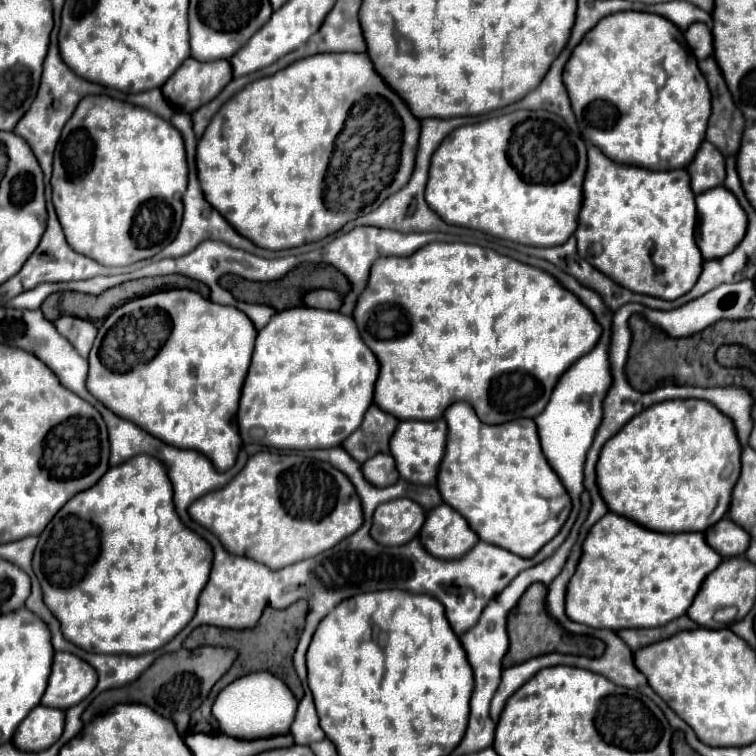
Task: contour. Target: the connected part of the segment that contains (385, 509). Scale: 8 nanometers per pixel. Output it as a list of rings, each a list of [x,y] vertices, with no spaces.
[[[409,498],[385,502],[373,514],[371,536],[385,546],[401,546],[419,536],[425,516],[423,506]]]

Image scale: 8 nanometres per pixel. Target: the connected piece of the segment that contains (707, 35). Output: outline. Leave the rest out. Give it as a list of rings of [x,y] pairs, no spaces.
[[[695,22],[685,30],[685,40],[689,42],[689,48],[693,50],[693,54],[703,60],[709,58],[713,54],[711,46],[713,46],[713,34],[711,28],[703,22]]]

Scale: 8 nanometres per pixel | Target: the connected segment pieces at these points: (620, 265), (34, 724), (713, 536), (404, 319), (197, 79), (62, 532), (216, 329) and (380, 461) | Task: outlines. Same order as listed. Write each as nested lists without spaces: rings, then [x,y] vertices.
[[[589,146],[589,166],[583,184],[583,206],[579,214],[577,248],[579,254],[597,270],[613,278],[617,284],[637,290],[639,294],[657,296],[663,300],[675,300],[687,294],[703,266],[703,256],[695,240],[697,208],[695,192],[691,190],[689,172],[681,170],[649,170],[631,164],[619,164],[607,158],[597,146]]]
[[[35,706],[21,722],[13,736],[13,744],[25,752],[39,752],[49,748],[63,734],[65,712],[51,706]]]
[[[731,518],[707,528],[705,538],[721,556],[743,556],[751,544],[751,536]]]
[[[433,242],[419,248],[411,256],[379,258],[373,264],[369,286],[365,294],[361,294],[361,300],[357,302],[357,312],[353,314],[353,318],[359,326],[361,338],[375,352],[381,364],[379,380],[375,384],[375,404],[399,420],[437,420],[445,414],[445,410],[453,402],[459,402],[459,400],[469,402],[477,412],[477,416],[481,418],[481,422],[485,424],[503,424],[517,418],[535,418],[545,410],[559,376],[565,374],[565,370],[569,370],[569,366],[573,366],[577,358],[589,354],[589,350],[593,350],[593,346],[597,346],[601,338],[601,326],[593,318],[593,312],[587,310],[587,306],[577,296],[569,294],[569,290],[561,286],[561,282],[557,282],[555,276],[551,276],[541,268],[517,262],[509,256],[501,256],[491,248],[481,248],[481,246],[463,244],[463,242],[455,242],[455,244]]]
[[[187,58],[165,82],[163,94],[177,112],[195,112],[205,102],[211,102],[231,78],[229,60],[197,62],[195,58]]]
[[[139,454],[119,466],[109,468],[105,472],[105,476],[95,486],[73,496],[73,500],[69,500],[55,514],[55,518],[47,524],[47,528],[41,532],[39,544],[37,544],[35,556],[33,556],[33,570],[35,570],[39,582],[41,582],[41,588],[45,592],[45,604],[59,618],[65,638],[69,638],[69,642],[73,642],[75,646],[81,646],[83,650],[91,650],[97,654],[131,654],[131,656],[163,648],[173,636],[177,636],[191,622],[191,618],[197,610],[199,594],[205,588],[205,582],[209,580],[211,566],[213,566],[213,548],[209,546],[209,542],[205,542],[201,536],[197,536],[193,530],[189,530],[177,518],[175,504],[173,504],[173,486],[171,486],[167,468],[161,460],[157,460],[149,454]]]
[[[193,290],[155,292],[129,300],[109,314],[105,324],[99,328],[89,354],[87,386],[89,392],[117,416],[135,422],[171,446],[193,448],[205,454],[217,470],[225,472],[235,464],[241,450],[237,408],[247,370],[251,366],[255,336],[257,330],[253,322],[233,306],[215,304]]]
[[[377,454],[369,458],[369,462],[363,464],[363,474],[375,486],[391,486],[399,480],[399,472],[391,454]]]

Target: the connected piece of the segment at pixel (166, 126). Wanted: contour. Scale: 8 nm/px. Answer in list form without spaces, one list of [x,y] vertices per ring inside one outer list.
[[[107,94],[85,96],[65,124],[53,160],[53,204],[67,242],[103,266],[129,266],[153,258],[173,242],[181,226],[179,196],[187,188],[187,172],[183,136],[171,122]]]

